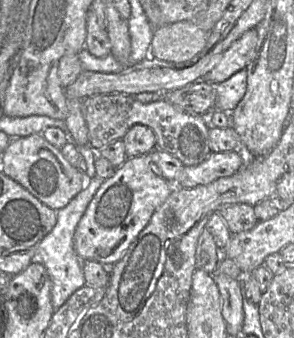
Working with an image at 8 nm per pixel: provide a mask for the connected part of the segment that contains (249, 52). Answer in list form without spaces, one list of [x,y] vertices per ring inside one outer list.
[[[253,28],[231,44],[204,79],[212,84],[219,84],[229,79],[236,72],[246,69],[255,59],[257,53],[258,35]]]

